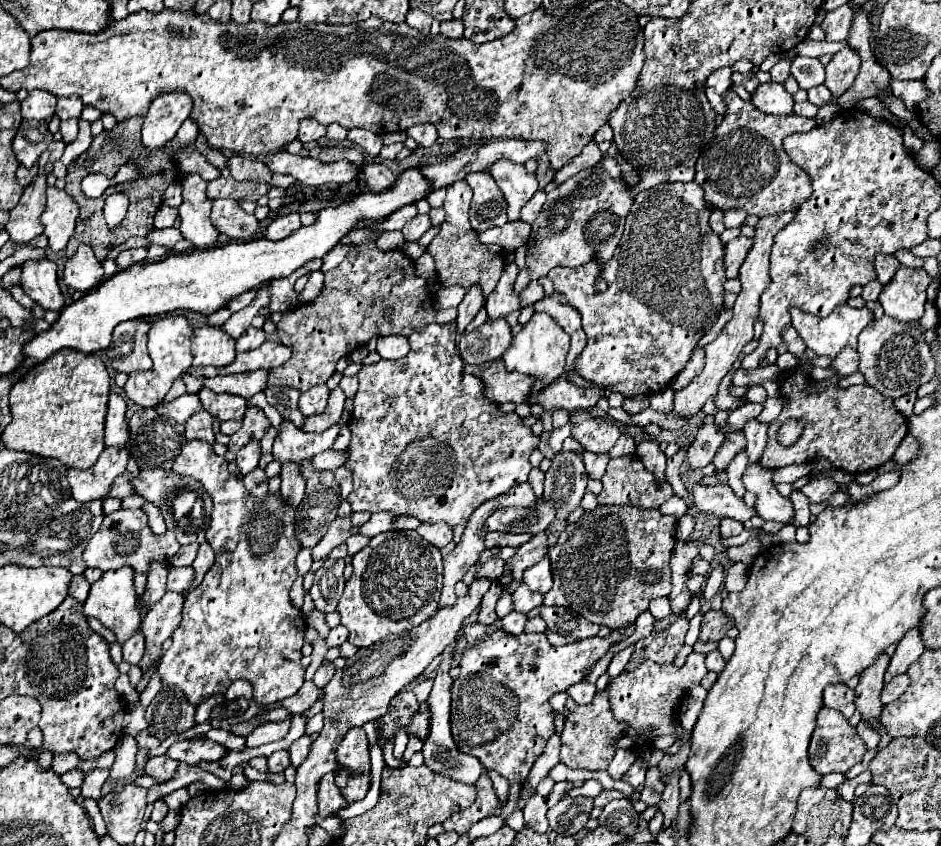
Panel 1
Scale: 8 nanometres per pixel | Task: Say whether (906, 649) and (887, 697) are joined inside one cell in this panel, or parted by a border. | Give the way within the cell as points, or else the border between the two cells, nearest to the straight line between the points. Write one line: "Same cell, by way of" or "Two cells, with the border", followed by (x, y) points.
Two cells, with the border (885, 684), (892, 681), (892, 679), (894, 679), (896, 675), (907, 673)

